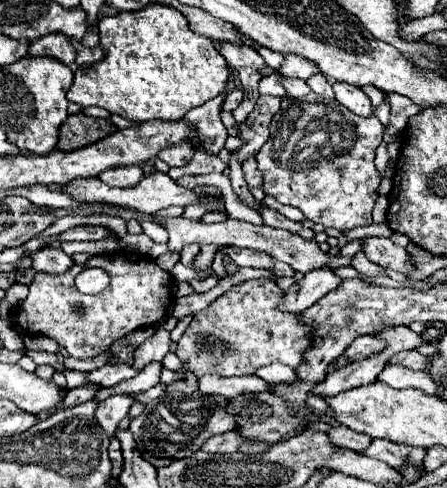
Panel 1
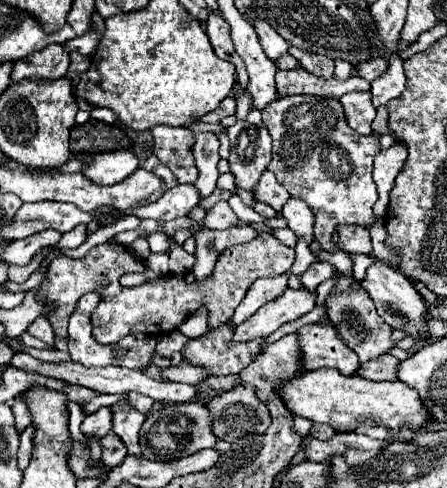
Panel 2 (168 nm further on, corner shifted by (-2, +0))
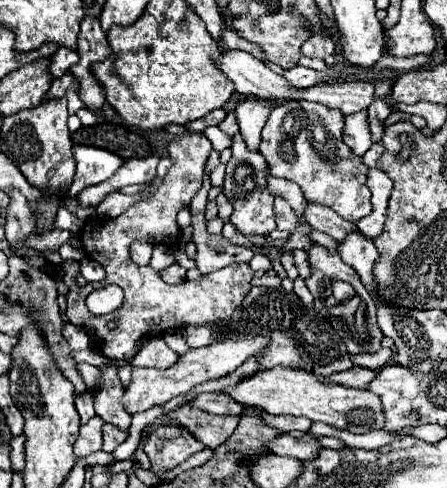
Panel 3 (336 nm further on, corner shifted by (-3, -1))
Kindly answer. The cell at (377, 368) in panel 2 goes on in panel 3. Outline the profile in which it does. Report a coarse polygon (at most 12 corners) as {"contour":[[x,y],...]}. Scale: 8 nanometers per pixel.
{"contour":[[353,366],[325,378],[351,388],[367,388],[377,368]]}

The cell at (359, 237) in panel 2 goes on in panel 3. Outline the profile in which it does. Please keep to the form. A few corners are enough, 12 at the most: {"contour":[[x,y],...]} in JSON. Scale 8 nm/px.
{"contour":[[307,204],[307,222],[337,244],[357,226],[337,212]]}

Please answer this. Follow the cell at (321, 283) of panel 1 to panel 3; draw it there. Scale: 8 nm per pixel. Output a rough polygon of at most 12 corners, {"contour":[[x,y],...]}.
{"contour":[[263,334],[189,350],[167,370],[133,366],[131,414],[233,372]]}

